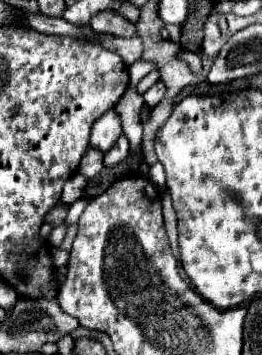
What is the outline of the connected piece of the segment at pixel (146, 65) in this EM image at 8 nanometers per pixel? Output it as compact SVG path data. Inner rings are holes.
M140 60L140 62L136 62L136 64L132 64L130 68L128 68L128 72L130 72L130 84L136 88L136 84L148 74L148 72L152 72L152 70L156 70L158 66L154 64L154 62L146 62L146 60Z

